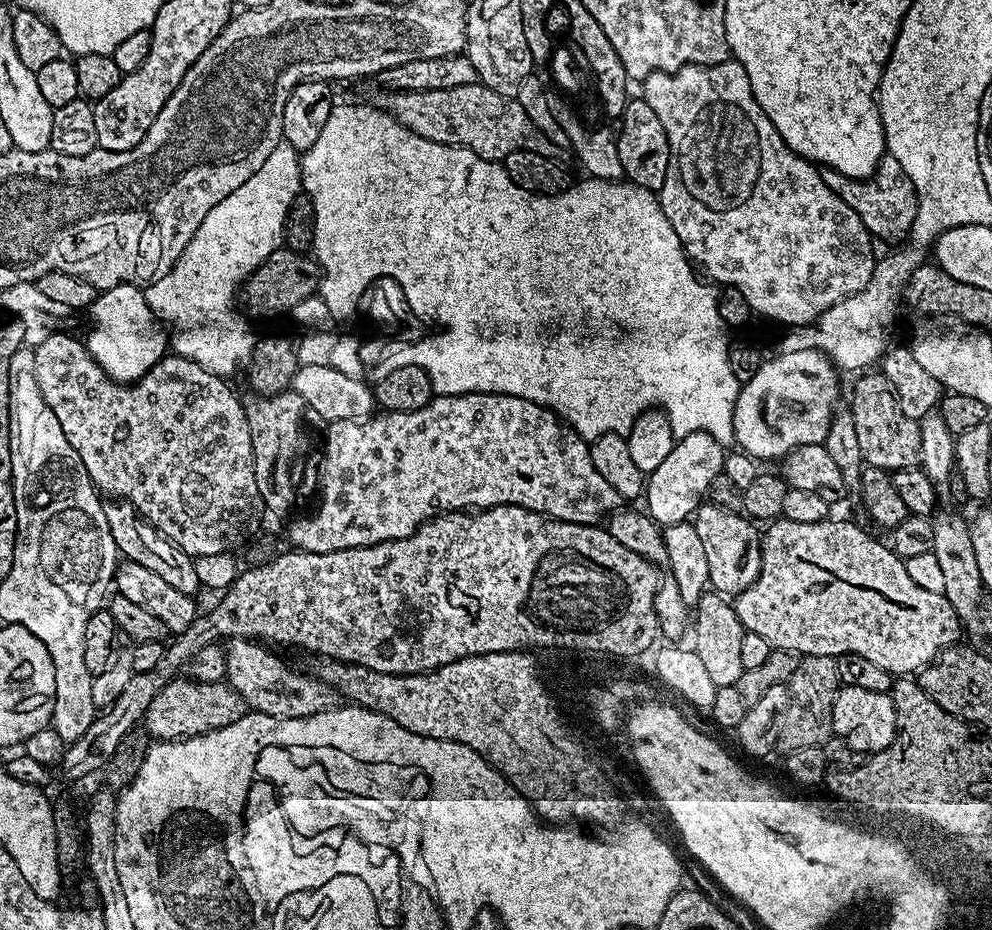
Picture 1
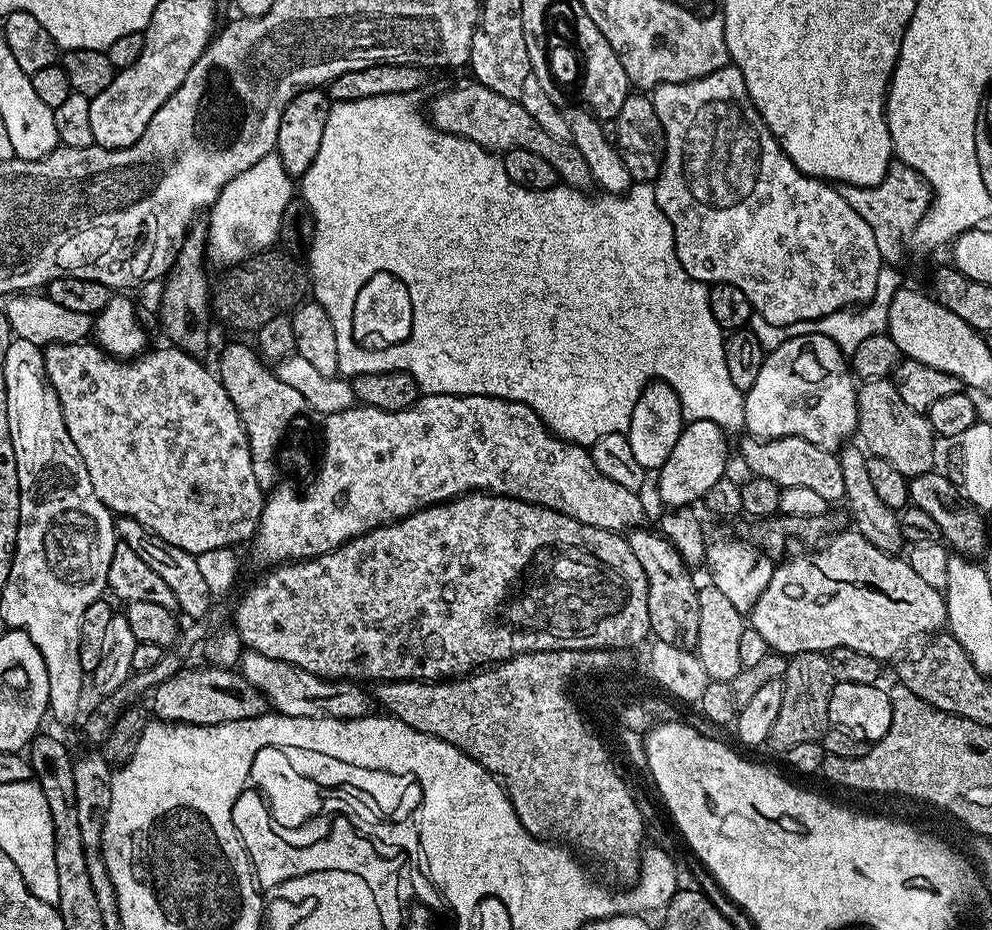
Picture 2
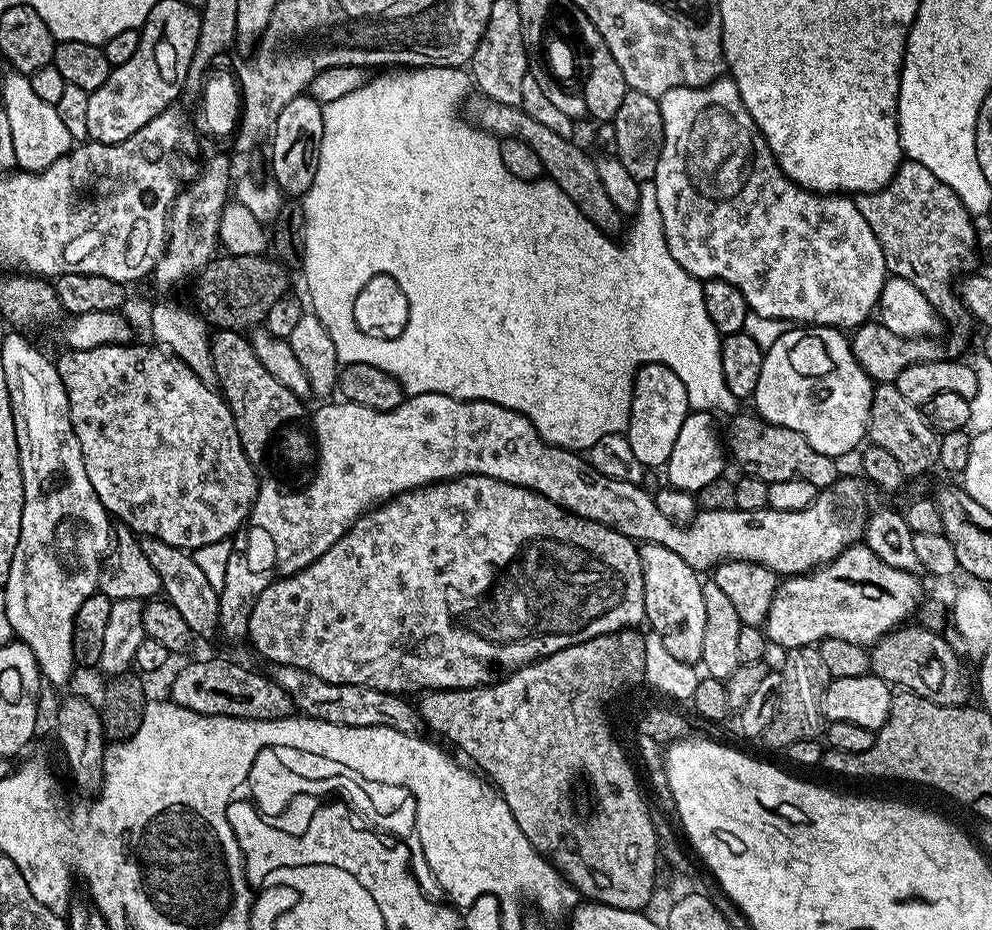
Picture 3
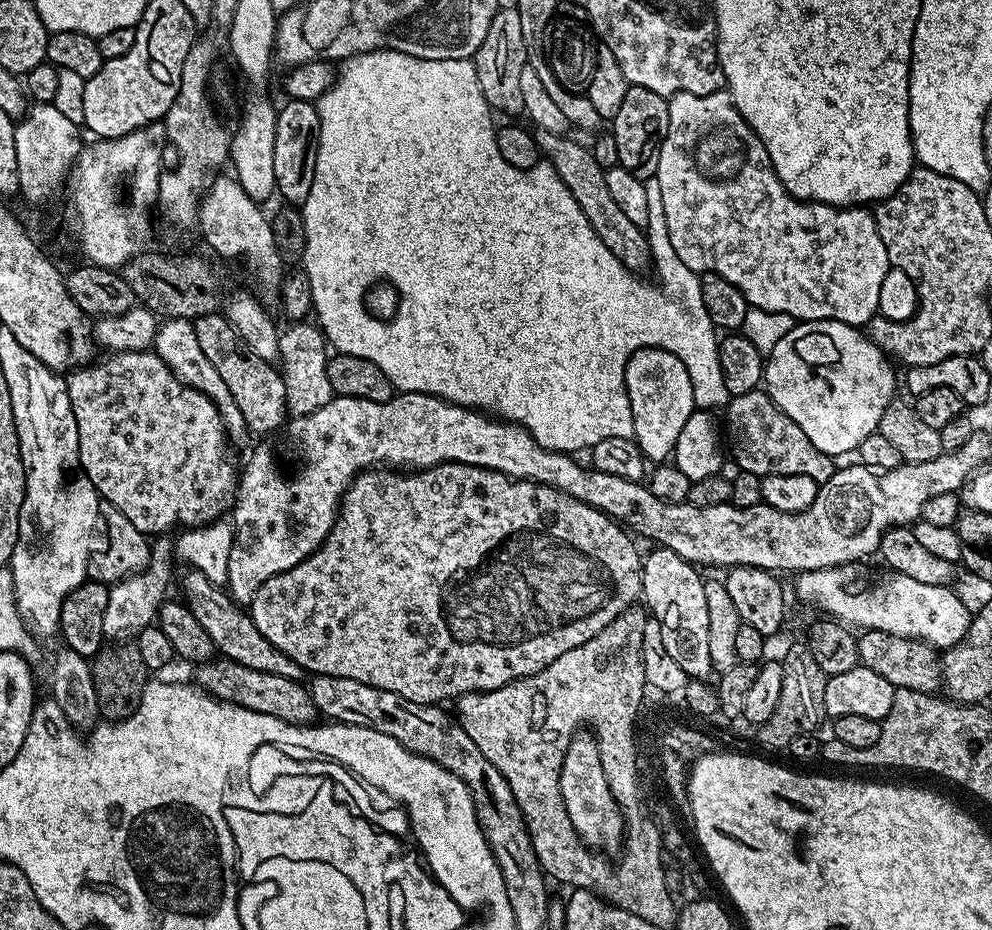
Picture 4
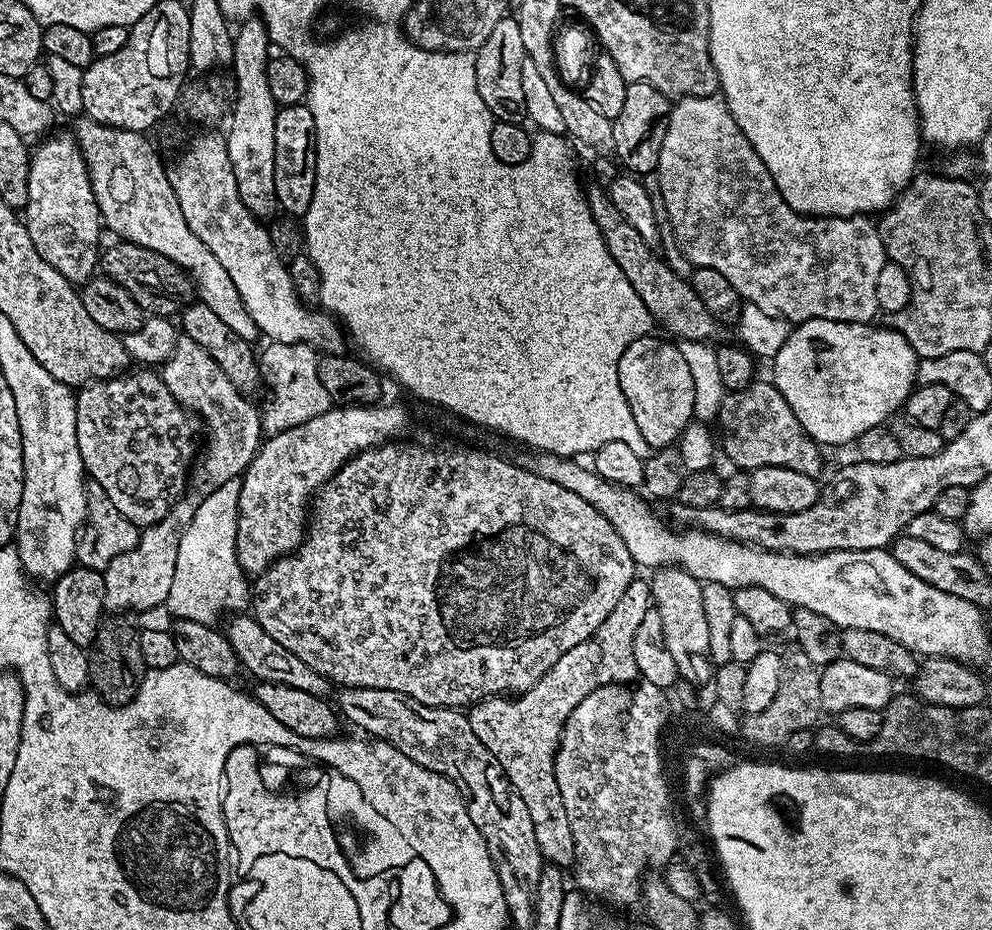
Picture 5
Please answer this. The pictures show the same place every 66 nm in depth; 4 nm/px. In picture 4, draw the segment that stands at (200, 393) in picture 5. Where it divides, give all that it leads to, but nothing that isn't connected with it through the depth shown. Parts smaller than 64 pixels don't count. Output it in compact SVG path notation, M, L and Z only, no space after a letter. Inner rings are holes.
M168 322L161 323L156 330L154 351L157 356L162 358L162 362L166 362L166 366L180 383L185 384L187 388L193 388L206 394L206 398L210 398L210 402L214 402L214 406L220 411L229 441L249 439L250 433L246 418L242 418L242 410L238 410L238 402L234 402L230 389L226 386L226 382L222 382L218 370L214 370L210 358L206 358L206 354L202 354L202 346L198 346L195 327L173 326ZM168 538L151 545L147 568L133 572L122 580L117 580L108 589L106 614L103 619L103 632L107 639L128 638L149 627L157 619L161 604L165 603L168 583L172 580L172 560L174 561L174 544Z

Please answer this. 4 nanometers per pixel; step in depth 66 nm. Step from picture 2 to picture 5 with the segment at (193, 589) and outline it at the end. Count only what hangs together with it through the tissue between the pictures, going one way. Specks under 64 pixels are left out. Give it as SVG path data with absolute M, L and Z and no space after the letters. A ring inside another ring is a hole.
M250 614L233 615L228 626L224 628L225 636L234 647L235 656L238 657L241 667L255 677L259 683L274 682L276 685L293 686L296 690L303 690L315 697L327 699L332 690L332 683L324 676L318 674L306 662L295 657L290 650L279 645L270 634L262 630L261 624Z

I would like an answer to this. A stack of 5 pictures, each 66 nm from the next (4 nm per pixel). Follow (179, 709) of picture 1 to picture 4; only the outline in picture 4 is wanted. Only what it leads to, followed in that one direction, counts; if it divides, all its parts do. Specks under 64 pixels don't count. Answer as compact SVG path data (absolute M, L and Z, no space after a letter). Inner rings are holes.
M213 658L195 669L195 683L217 700L254 710L258 714L270 714L270 718L282 718L282 722L311 726L317 723L318 713L307 687L300 680L291 680L281 675L259 673L247 666L225 658Z

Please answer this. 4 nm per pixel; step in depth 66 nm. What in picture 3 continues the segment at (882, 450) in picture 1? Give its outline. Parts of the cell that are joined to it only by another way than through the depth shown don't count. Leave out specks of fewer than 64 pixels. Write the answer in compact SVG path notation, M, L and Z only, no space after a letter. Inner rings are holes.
M895 383L873 387L867 439L874 446L889 451L898 466L902 466L905 477L920 476L939 465L940 436L929 426L921 405L906 402L906 398L898 394Z

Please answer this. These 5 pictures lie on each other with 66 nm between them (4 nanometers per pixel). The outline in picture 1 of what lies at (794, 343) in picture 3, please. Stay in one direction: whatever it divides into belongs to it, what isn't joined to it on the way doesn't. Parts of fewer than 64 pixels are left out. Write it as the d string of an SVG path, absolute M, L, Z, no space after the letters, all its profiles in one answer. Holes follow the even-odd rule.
M803 348L793 352L781 351L779 355L773 360L765 359L754 378L742 384L734 406L732 435L735 443L740 443L737 444L739 451L757 462L776 462L804 444L823 444L830 430L832 413L838 407L836 399L840 396L841 377L836 365L823 352L818 352L814 348Z

